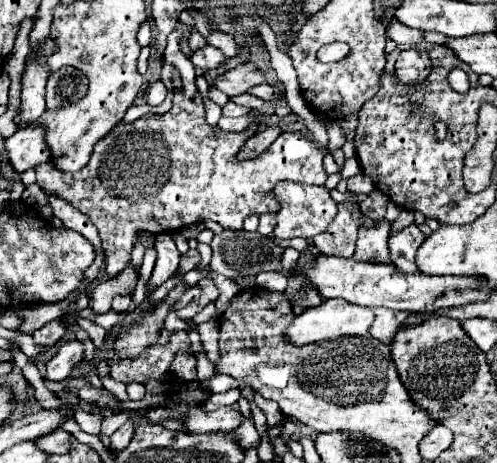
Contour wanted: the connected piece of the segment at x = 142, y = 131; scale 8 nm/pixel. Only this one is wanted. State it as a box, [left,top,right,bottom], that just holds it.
[36,22,328,276]

